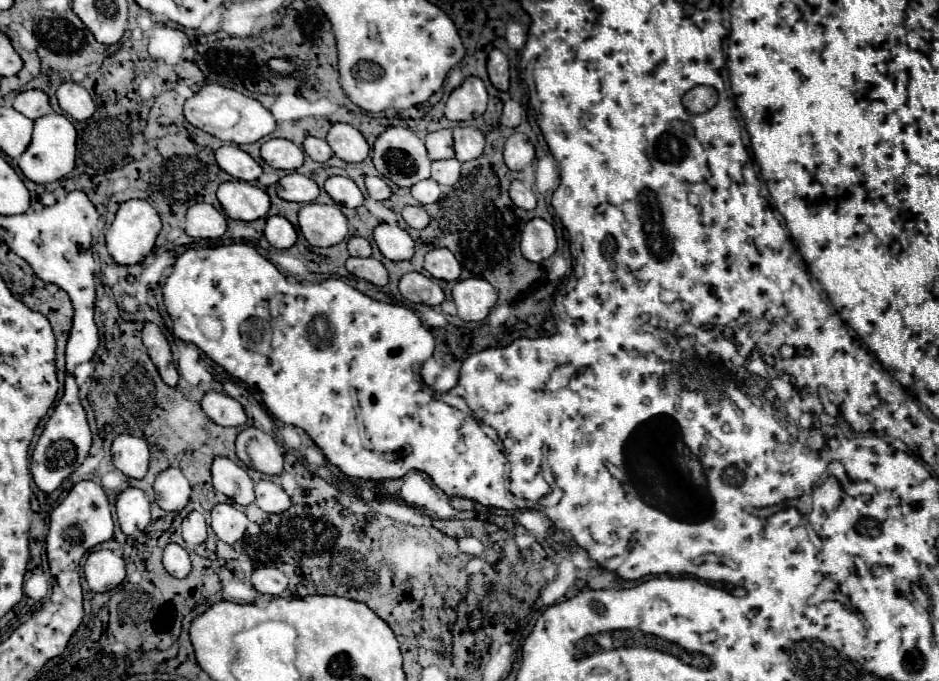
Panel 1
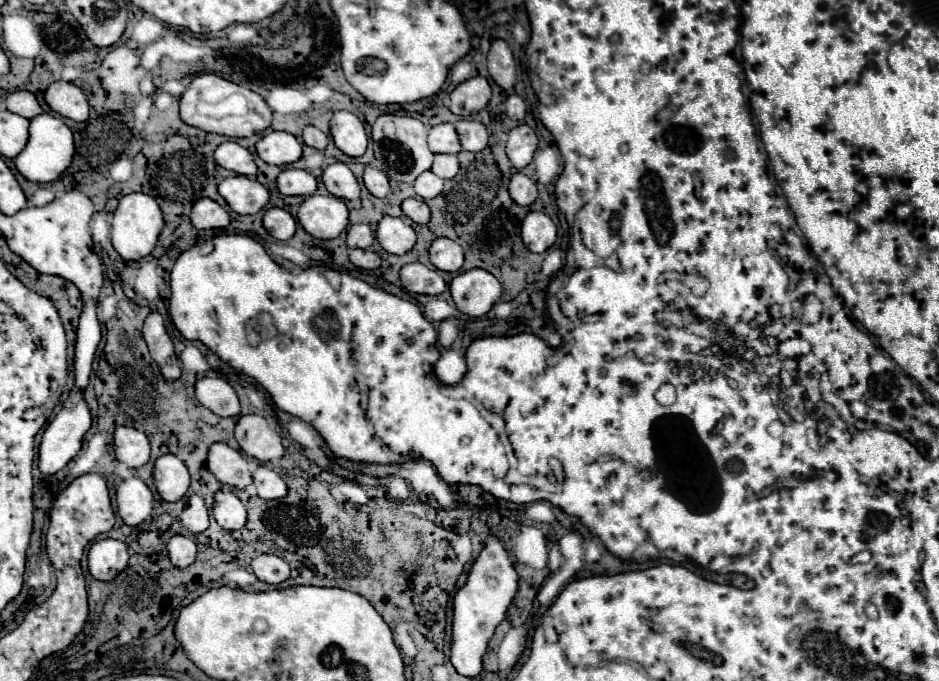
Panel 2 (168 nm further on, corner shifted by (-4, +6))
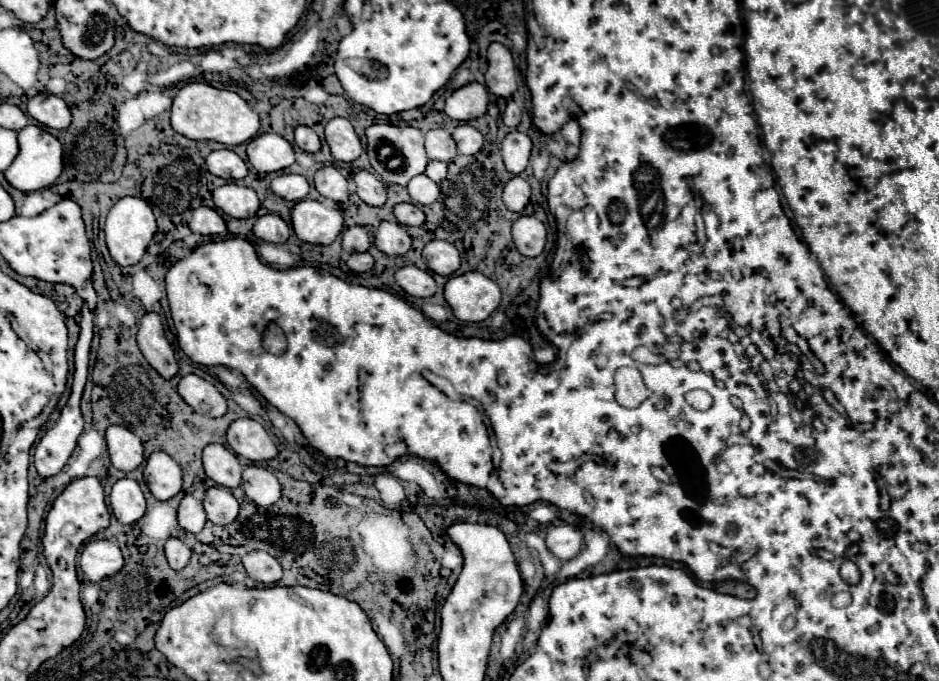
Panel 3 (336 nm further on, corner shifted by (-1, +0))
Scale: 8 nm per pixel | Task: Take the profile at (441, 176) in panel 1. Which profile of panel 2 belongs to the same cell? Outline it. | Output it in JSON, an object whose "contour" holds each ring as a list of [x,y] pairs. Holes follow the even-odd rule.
{"contour":[[[435,155],[431,171],[441,179],[453,179],[459,173],[457,155]]]}

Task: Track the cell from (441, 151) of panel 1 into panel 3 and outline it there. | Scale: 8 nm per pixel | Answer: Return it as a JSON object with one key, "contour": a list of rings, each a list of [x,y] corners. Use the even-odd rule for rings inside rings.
{"contour":[[[446,129],[428,131],[426,133],[426,153],[428,153],[428,159],[436,159],[436,161],[444,161],[444,163],[454,159],[458,155],[458,151],[456,151],[456,143],[454,143],[450,131],[446,131]]]}

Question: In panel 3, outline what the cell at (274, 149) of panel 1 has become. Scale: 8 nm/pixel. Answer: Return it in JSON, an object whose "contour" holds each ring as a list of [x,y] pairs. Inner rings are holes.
{"contour":[[[262,133],[250,139],[246,147],[246,155],[252,167],[260,173],[282,171],[296,161],[292,145],[276,133]]]}

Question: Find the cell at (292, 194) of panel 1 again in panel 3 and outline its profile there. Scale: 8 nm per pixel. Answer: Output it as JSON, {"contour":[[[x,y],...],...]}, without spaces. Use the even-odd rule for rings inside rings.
{"contour":[[[278,175],[274,181],[272,181],[272,191],[282,197],[282,199],[288,199],[288,201],[302,201],[306,199],[308,195],[308,181],[302,177],[302,175]]]}

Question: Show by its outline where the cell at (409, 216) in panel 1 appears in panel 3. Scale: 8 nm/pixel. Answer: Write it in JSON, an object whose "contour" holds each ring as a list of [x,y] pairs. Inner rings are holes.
{"contour":[[[398,203],[394,207],[394,215],[396,215],[398,223],[402,223],[402,225],[414,225],[414,227],[418,227],[418,225],[424,223],[424,213],[414,203]]]}

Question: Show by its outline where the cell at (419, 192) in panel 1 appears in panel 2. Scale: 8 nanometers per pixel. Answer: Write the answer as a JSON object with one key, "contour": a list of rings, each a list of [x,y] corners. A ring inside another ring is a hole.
{"contour":[[[425,171],[415,179],[415,191],[419,197],[423,197],[427,201],[427,199],[433,199],[435,195],[439,195],[443,191],[443,183],[445,181],[439,179],[433,171]]]}

